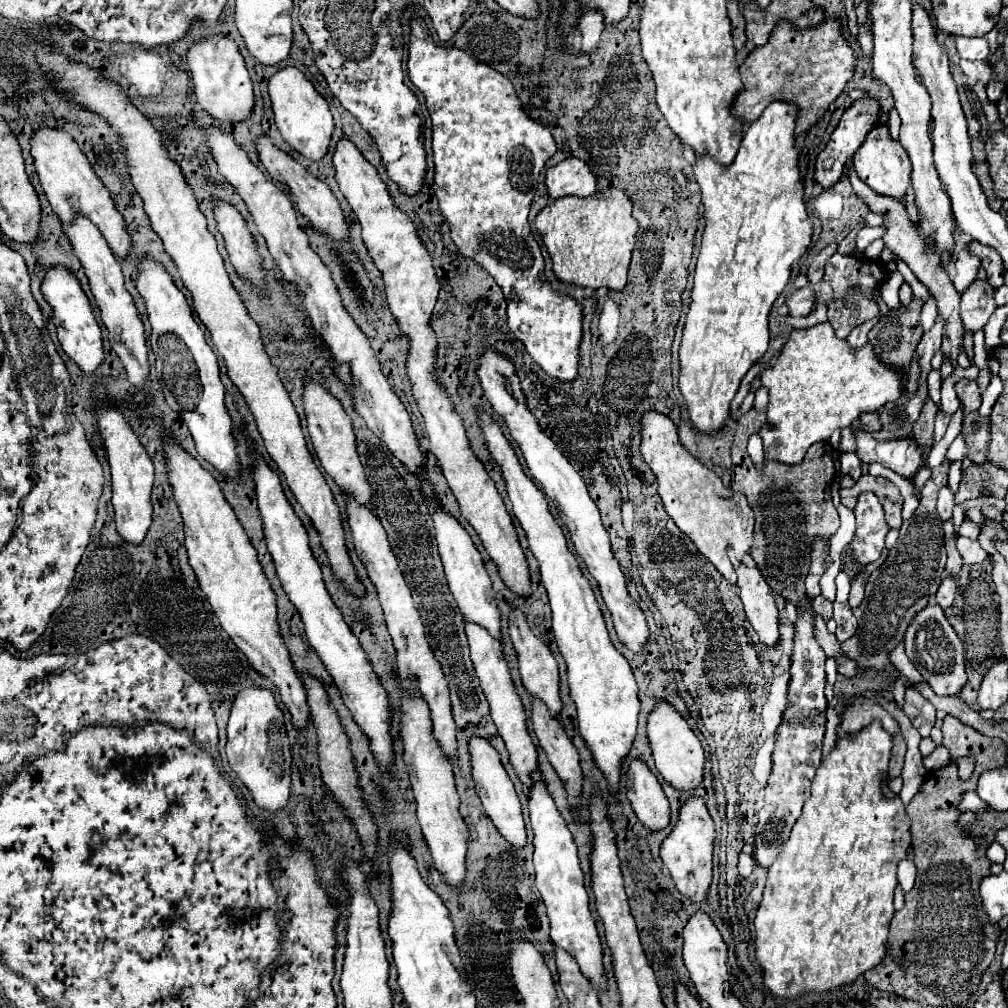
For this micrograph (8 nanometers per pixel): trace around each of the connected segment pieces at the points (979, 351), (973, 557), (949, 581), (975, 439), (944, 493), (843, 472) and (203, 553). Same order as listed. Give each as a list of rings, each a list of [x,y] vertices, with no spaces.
[[[983,329],[978,330],[973,334],[974,340],[974,363],[978,368],[985,368],[990,370],[987,354],[986,354],[986,344],[984,340],[984,332]]]
[[[959,536],[955,540],[955,544],[957,544],[957,550],[959,550],[965,564],[977,564],[977,562],[983,562],[987,558],[987,552],[979,546],[979,542],[973,542],[965,536]]]
[[[947,576],[943,578],[937,594],[935,594],[935,604],[939,604],[943,610],[949,608],[953,604],[953,598],[955,598],[955,592],[957,592],[957,586],[955,586],[955,580],[953,576]]]
[[[977,412],[967,414],[963,420],[963,434],[967,440],[967,456],[975,464],[985,462],[989,444],[989,418],[981,418]]]
[[[943,486],[939,490],[939,500],[937,500],[937,512],[939,512],[939,516],[941,516],[943,522],[947,522],[951,518],[953,506],[955,506],[953,504],[953,494],[951,494],[951,490],[947,486]]]
[[[841,454],[839,476],[851,476],[853,480],[857,480],[861,476],[861,460],[855,454]]]
[[[165,438],[169,482],[173,484],[173,496],[179,504],[185,524],[185,546],[189,552],[189,564],[213,606],[223,630],[231,636],[237,648],[247,656],[249,664],[265,678],[269,678],[281,694],[281,702],[291,714],[291,722],[299,734],[307,734],[309,708],[307,690],[293,666],[291,654],[277,624],[275,592],[263,568],[257,560],[257,552],[251,546],[245,530],[237,522],[231,506],[225,502],[221,488],[211,472],[207,472],[197,460]]]

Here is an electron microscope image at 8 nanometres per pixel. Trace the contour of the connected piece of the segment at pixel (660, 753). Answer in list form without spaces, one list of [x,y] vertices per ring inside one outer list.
[[[667,700],[655,702],[655,706],[651,708],[647,716],[647,736],[649,736],[653,758],[655,758],[655,768],[669,784],[681,790],[693,790],[701,784],[703,762],[705,762],[703,746],[673,704],[669,704]]]

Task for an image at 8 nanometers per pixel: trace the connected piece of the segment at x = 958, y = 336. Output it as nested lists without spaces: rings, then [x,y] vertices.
[[[849,160],[845,164],[845,174],[855,190],[855,194],[869,206],[871,212],[877,212],[883,216],[883,228],[885,228],[885,234],[883,234],[883,242],[885,246],[897,256],[901,258],[909,268],[911,272],[917,276],[917,280],[931,292],[931,296],[935,298],[937,302],[937,312],[939,316],[943,318],[945,326],[943,326],[943,346],[941,346],[941,354],[943,358],[949,358],[953,368],[957,368],[957,356],[961,352],[961,342],[963,342],[963,326],[961,326],[961,318],[959,318],[959,294],[949,278],[949,274],[945,272],[943,268],[943,262],[941,262],[941,256],[937,252],[931,252],[927,250],[925,246],[925,240],[919,236],[917,232],[917,226],[915,222],[909,218],[907,210],[905,210],[905,204],[901,200],[895,200],[895,198],[887,198],[887,196],[879,196],[877,192],[873,192],[853,170],[853,162]]]

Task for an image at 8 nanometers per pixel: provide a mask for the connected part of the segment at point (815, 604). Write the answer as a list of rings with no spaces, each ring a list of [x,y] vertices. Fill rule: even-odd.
[[[817,596],[817,598],[809,598],[809,602],[811,602],[811,608],[815,608],[815,612],[823,616],[825,622],[831,620],[831,602],[827,598]]]

